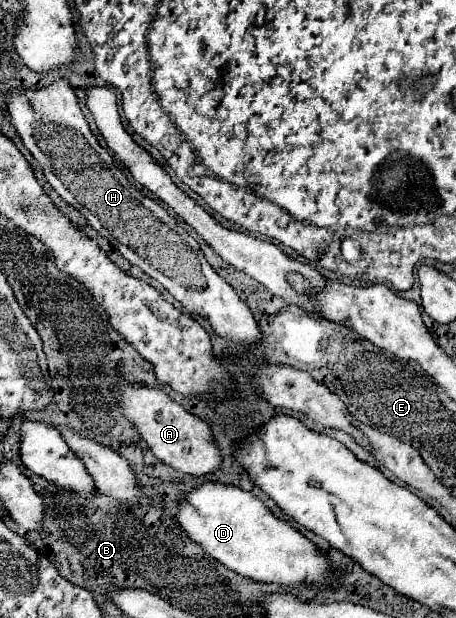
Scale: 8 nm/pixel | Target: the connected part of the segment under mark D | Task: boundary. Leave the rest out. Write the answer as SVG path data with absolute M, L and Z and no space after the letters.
M205 481L187 491L177 507L177 523L181 523L181 529L185 529L189 539L197 541L197 545L201 545L213 559L243 577L265 583L297 585L305 581L323 583L331 575L329 561L309 539L277 519L251 493L245 493L235 485Z

